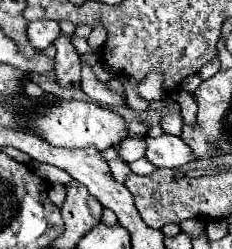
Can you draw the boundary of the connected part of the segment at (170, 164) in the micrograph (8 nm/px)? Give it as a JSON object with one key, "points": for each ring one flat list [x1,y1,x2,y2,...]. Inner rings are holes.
{"points":[[162,134,158,138,144,138,146,142,146,160,154,166,162,168,180,168,192,160,190,148,178,138,170,134]]}

